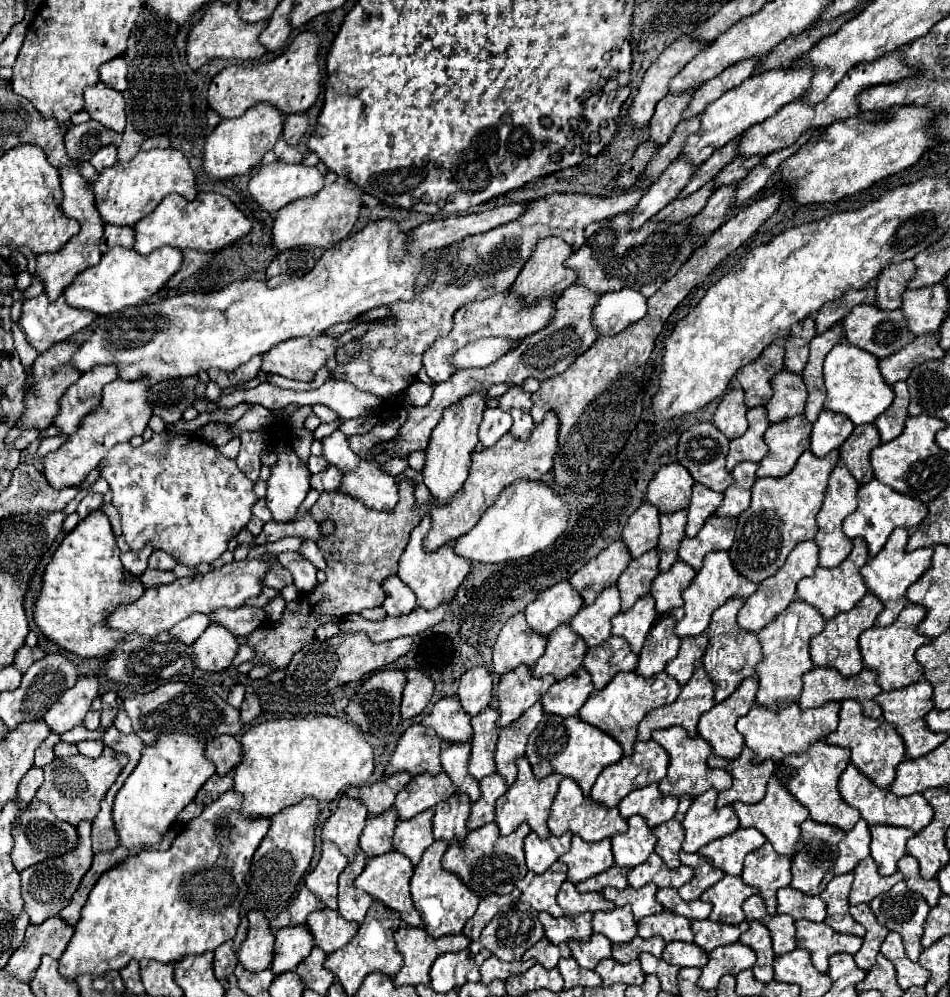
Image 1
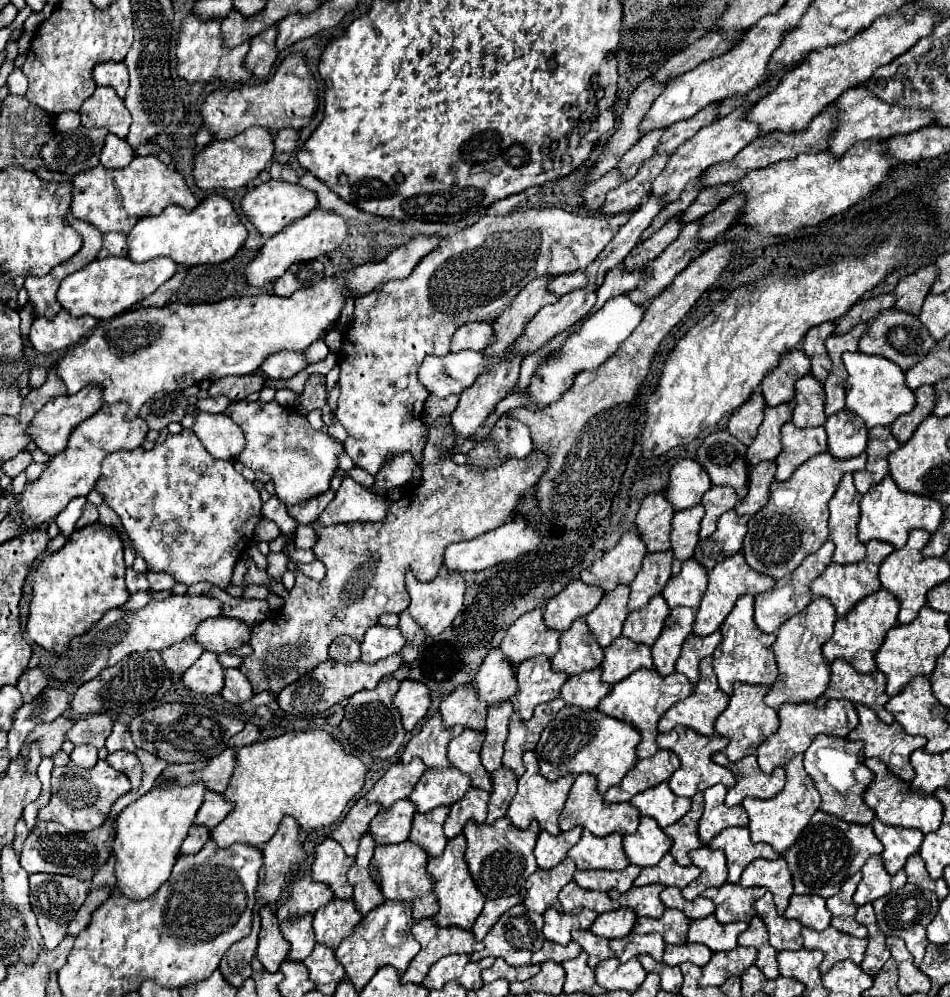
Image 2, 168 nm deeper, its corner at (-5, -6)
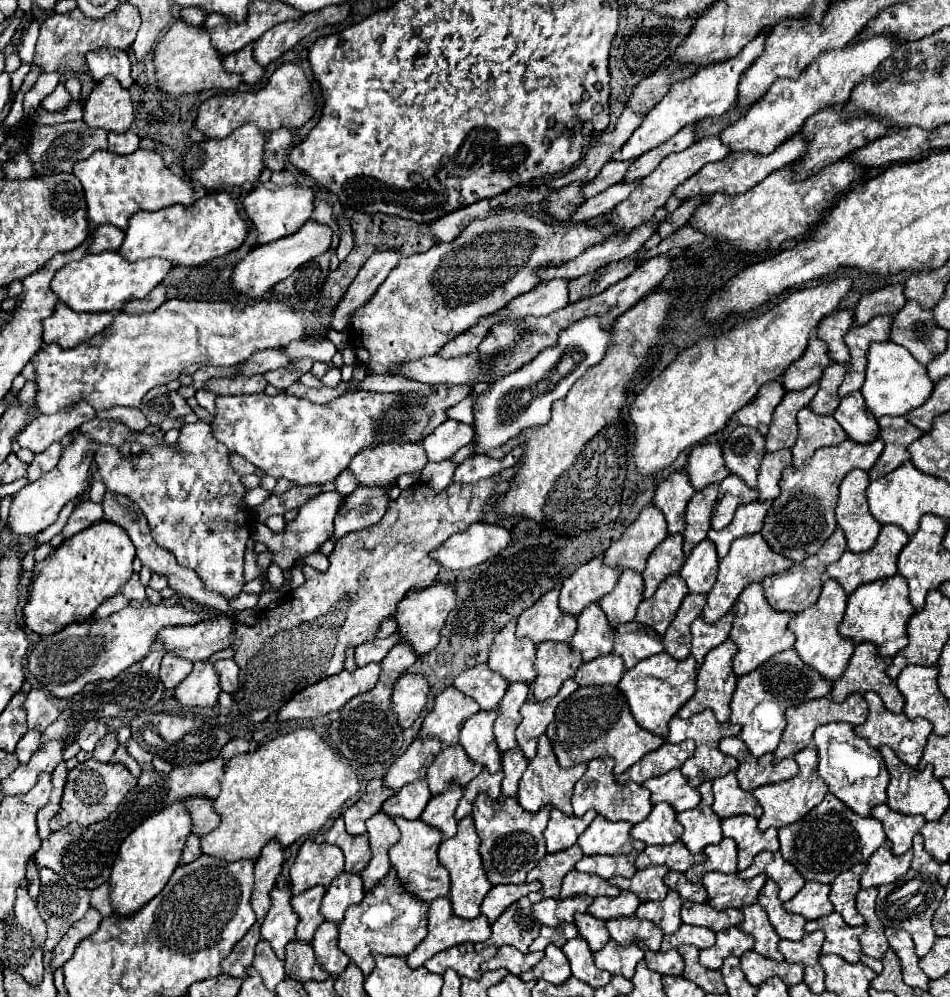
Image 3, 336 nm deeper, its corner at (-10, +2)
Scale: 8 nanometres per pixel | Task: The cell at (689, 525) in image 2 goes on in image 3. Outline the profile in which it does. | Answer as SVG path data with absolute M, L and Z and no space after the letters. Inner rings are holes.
M710 484L698 490L686 508L686 532L684 532L684 554L688 556L692 548L702 542L710 530L712 508L718 500L718 484Z

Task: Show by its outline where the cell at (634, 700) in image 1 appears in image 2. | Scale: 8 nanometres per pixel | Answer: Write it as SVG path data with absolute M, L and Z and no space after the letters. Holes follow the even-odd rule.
M637 670L635 674L631 674L631 678L615 684L611 692L601 700L597 710L601 710L601 714L631 724L641 734L641 742L637 746L637 758L643 760L659 750L655 744L655 736L657 736L657 720L661 718L661 714L667 712L673 704L685 700L691 694L691 690L693 688L687 682L685 674L673 672L669 676L659 676L655 670Z

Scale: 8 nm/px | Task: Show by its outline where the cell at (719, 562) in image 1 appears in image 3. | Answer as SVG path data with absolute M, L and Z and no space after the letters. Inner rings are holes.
M760 534L742 536L742 538L734 540L732 546L730 546L730 552L724 558L720 558L720 574L718 574L718 580L716 580L714 588L708 594L708 602L704 606L702 618L706 622L720 620L732 608L732 604L736 602L736 598L740 596L740 592L748 584L762 582L766 576L772 576L772 574L780 574L780 572L788 570L792 564L794 562L788 560L788 558L784 558L782 554L774 554L774 550L768 546L768 542Z

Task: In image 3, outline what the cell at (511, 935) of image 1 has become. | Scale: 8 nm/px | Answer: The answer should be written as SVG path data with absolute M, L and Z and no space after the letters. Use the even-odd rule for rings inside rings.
M520 898L516 904L512 904L494 924L492 924L492 936L486 942L488 946L502 946L510 944L518 948L520 952L528 952L528 946L538 938L540 922L532 918L528 898Z

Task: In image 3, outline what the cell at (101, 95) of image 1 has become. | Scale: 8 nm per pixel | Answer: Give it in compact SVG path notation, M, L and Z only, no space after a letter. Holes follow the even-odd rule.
M114 76L100 80L84 104L84 122L106 132L126 132L134 120L130 92Z

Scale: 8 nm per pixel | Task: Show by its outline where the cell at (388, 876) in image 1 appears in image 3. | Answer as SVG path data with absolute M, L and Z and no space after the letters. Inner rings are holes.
M398 816L398 818L394 818L394 822L400 828L402 838L390 848L390 862L398 870L398 878L404 882L406 890L424 902L432 902L434 898L448 896L450 876L448 876L448 870L438 862L438 856L436 856L438 846L442 842L442 832L436 830L434 826L424 824L420 818L406 820L406 818Z

